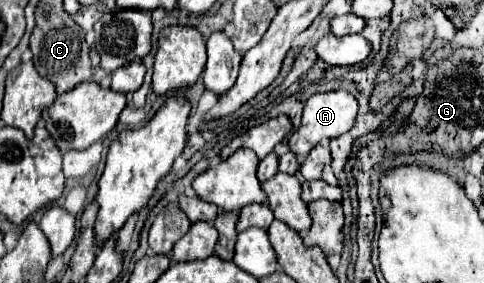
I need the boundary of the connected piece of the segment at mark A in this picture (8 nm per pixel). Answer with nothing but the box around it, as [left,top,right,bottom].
[288,90,358,158]

